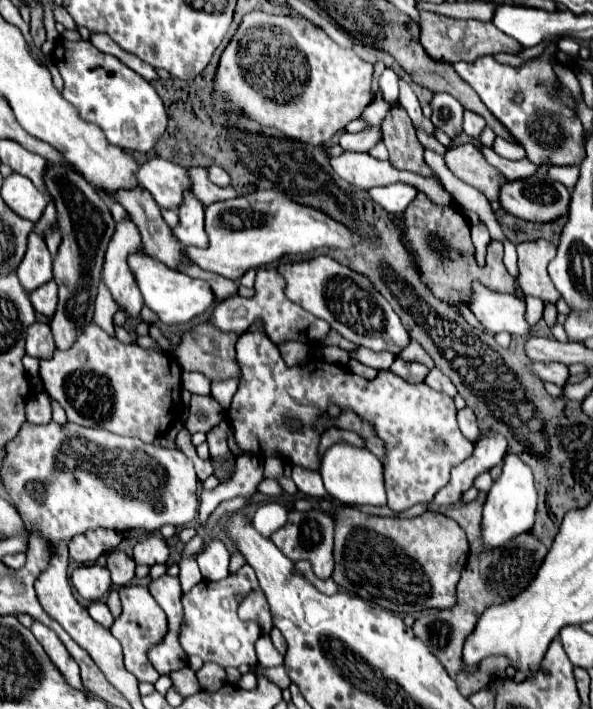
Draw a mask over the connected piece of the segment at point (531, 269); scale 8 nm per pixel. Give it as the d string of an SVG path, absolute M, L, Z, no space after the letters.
M546 239L536 241L524 241L518 245L518 281L522 291L528 295L536 295L542 301L552 301L560 297L556 293L556 287L552 285L548 277L548 263L556 255L556 247Z

